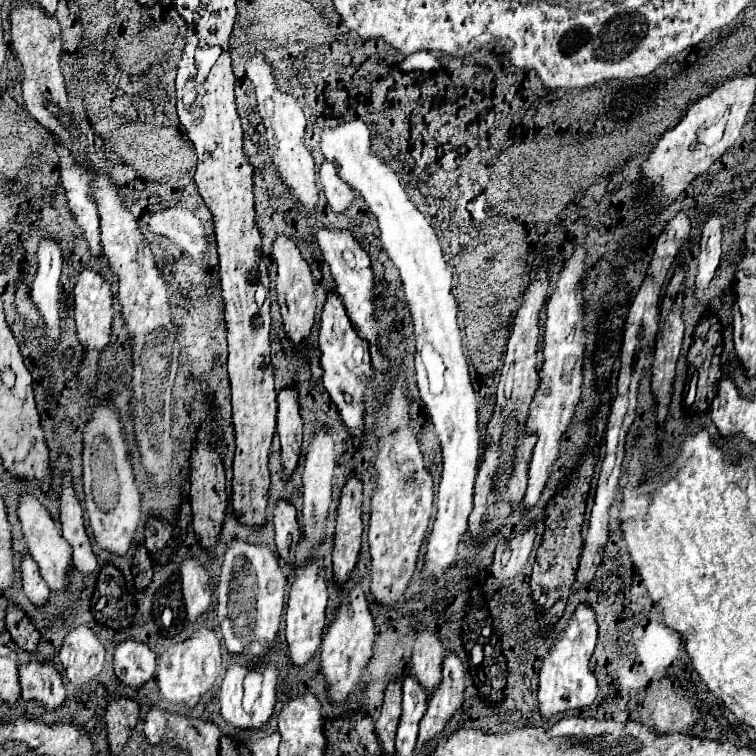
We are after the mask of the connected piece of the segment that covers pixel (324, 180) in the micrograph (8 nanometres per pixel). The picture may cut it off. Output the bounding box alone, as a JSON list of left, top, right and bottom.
[319,163,355,213]

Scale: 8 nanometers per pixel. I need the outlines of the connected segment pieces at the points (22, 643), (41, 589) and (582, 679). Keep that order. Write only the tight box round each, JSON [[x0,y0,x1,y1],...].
[[7,607,39,651],[21,555,49,607],[539,605,599,721]]

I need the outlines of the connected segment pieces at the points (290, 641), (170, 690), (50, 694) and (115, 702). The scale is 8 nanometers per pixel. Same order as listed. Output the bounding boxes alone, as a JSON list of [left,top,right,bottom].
[[285,561,327,667],[157,629,223,709],[19,665,67,711],[107,699,139,755]]

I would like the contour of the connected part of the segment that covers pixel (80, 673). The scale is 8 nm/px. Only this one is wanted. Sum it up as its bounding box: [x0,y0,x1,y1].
[59,625,105,685]

